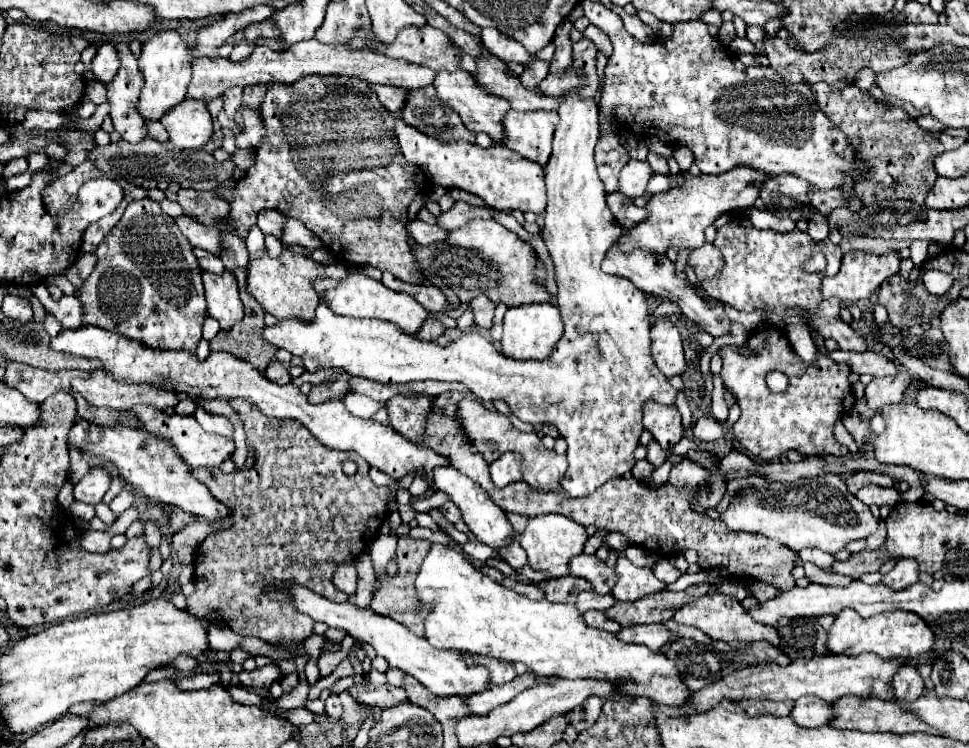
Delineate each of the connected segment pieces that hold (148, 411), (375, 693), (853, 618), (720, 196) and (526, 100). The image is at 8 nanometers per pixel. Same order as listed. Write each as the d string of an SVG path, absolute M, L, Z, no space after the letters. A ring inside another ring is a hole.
M136 406L136 408L130 408L128 414L132 418L138 420L138 426L140 430L152 434L156 440L162 440L162 442L168 442L176 454L190 466L190 468L196 468L196 466L220 466L226 458L232 456L234 452L234 442L228 440L228 438L222 438L222 436L216 436L216 434L210 434L206 432L196 420L194 416L166 416L164 412L156 412L156 408L144 408L144 406Z
M362 682L362 684L354 684L352 688L348 688L350 696L366 706L380 706L380 708L390 708L402 700L408 700L406 692L402 688L384 684L384 686L374 686L370 682Z
M842 610L832 628L828 630L826 648L830 654L844 654L844 656L858 656L864 652L878 654L880 658L916 658L922 652L932 650L934 634L920 620L920 616L912 612L882 612L870 618L862 618L856 610Z
M748 166L732 168L720 176L700 176L692 178L690 182L684 182L680 188L672 188L668 192L656 194L646 202L648 218L638 222L634 228L624 230L624 234L618 238L618 244L624 252L632 250L644 250L644 252L656 252L658 256L666 254L670 248L684 250L684 248L698 248L704 244L704 230L706 226L714 224L714 220L720 214L726 214L736 208L748 208L758 198L760 182L766 178L766 174L752 170Z
M482 48L482 54L474 62L478 68L476 74L472 74L476 84L488 94L506 98L514 110L558 110L560 98L548 98L538 88L524 88L518 76L508 76L504 62L494 58L486 48Z

